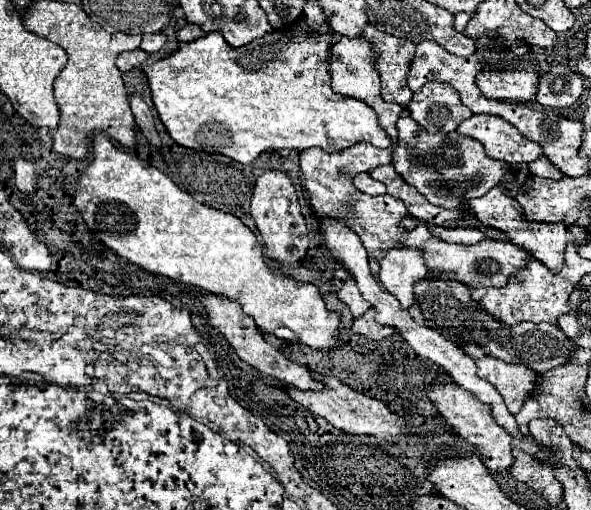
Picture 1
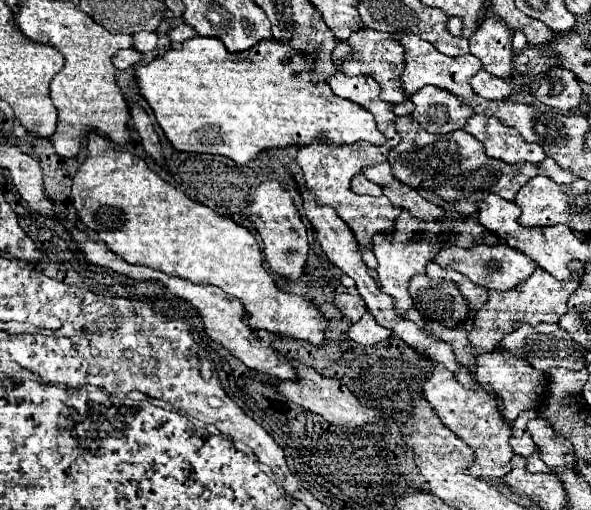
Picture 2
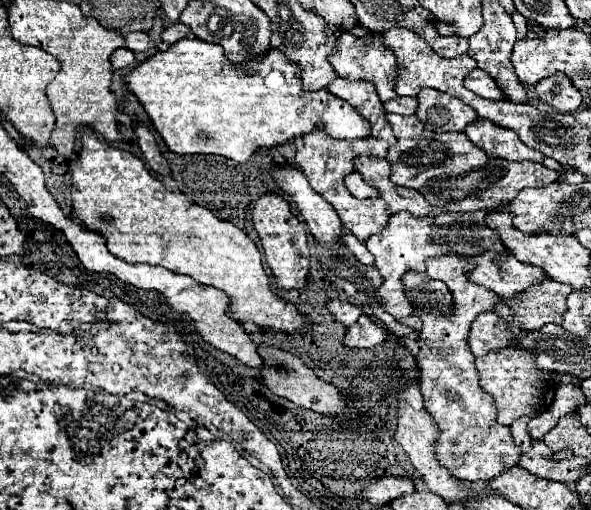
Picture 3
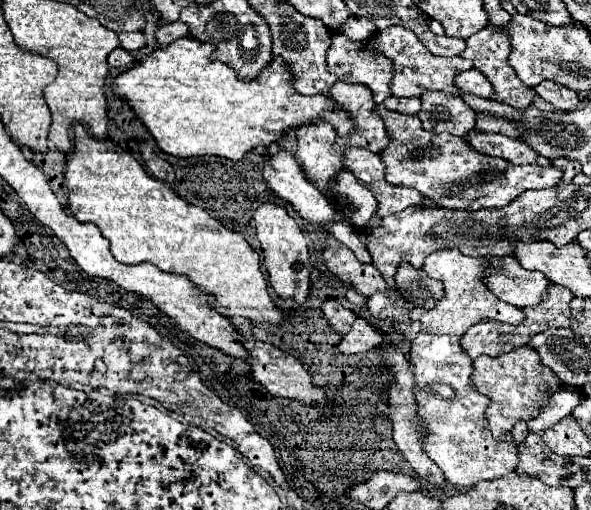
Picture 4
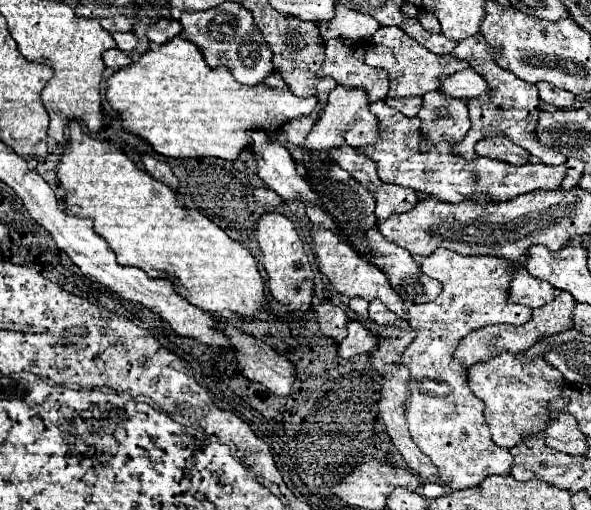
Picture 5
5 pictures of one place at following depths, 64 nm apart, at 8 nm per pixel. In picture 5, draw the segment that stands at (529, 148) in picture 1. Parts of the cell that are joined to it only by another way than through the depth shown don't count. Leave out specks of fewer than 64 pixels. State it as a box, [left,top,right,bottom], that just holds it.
[476,136,528,166]

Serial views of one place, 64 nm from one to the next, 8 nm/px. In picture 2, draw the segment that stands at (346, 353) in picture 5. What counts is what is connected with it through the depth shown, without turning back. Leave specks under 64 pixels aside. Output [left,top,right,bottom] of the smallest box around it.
[348,314,392,346]

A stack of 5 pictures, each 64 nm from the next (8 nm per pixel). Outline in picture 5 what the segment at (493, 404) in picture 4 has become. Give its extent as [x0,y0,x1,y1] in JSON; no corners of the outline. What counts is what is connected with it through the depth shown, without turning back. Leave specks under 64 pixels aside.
[468,352,564,448]

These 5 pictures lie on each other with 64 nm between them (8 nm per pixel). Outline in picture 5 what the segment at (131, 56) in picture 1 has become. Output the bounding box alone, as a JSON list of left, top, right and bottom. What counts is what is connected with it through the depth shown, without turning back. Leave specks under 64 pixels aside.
[102,48,132,70]

